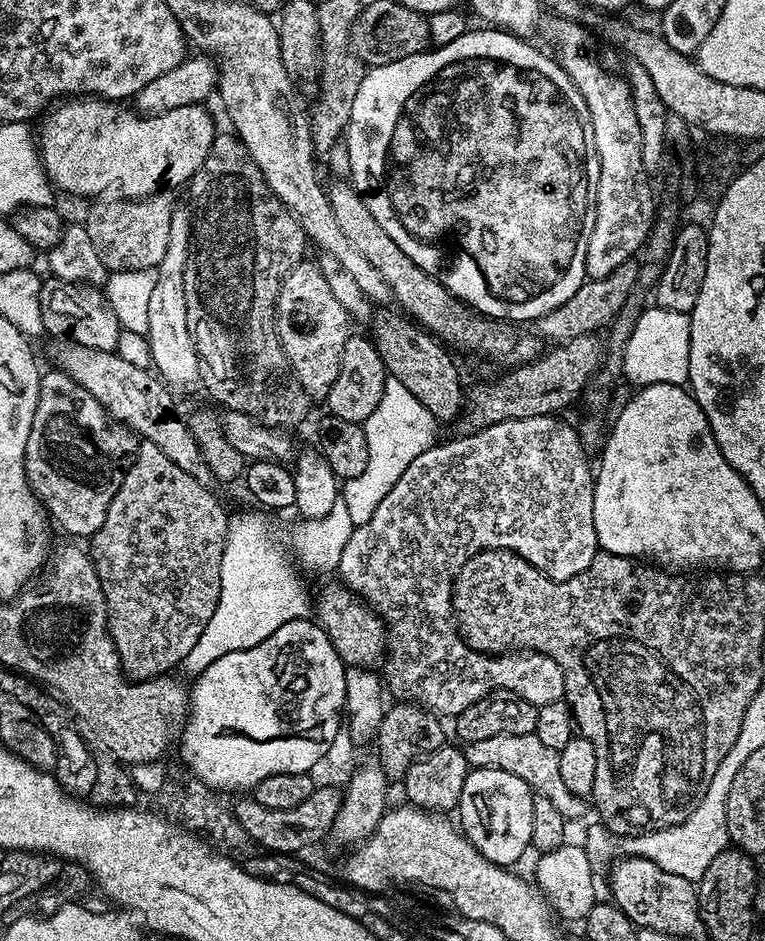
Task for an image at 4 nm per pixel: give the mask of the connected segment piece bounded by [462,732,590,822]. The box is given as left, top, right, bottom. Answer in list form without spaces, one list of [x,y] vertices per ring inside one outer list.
[[[535,732],[530,734],[497,734],[495,738],[482,738],[482,742],[464,744],[462,751],[472,768],[489,768],[490,770],[506,770],[506,774],[514,774],[526,782],[535,795],[550,798],[550,803],[562,814],[565,821],[580,820],[590,812],[590,804],[585,797],[570,794],[565,780],[562,779],[558,767],[560,753],[550,750],[550,746],[543,744],[536,737]]]

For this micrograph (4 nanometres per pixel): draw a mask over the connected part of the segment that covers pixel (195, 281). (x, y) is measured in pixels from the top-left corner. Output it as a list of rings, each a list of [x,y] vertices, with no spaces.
[[[217,135],[212,148],[206,154],[202,166],[192,176],[186,191],[192,199],[190,211],[192,213],[192,247],[188,250],[188,265],[186,266],[186,310],[188,311],[188,322],[192,325],[192,339],[196,342],[196,351],[200,353],[200,359],[206,371],[202,376],[203,387],[208,387],[208,392],[220,404],[225,404],[225,409],[233,412],[241,412],[267,426],[267,428],[278,428],[281,430],[293,430],[308,416],[310,401],[306,390],[298,382],[290,362],[280,345],[280,335],[276,332],[276,299],[280,293],[282,282],[288,276],[288,271],[296,267],[301,260],[305,259],[304,244],[306,237],[302,226],[296,221],[296,217],[289,212],[287,206],[270,190],[266,178],[262,178],[262,170],[250,158],[250,154],[244,149],[243,142],[235,135]]]

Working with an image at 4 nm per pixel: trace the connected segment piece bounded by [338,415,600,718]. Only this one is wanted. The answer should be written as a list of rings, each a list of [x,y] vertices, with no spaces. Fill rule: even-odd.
[[[554,415],[507,420],[498,422],[489,428],[483,428],[481,432],[475,432],[473,436],[456,436],[449,444],[443,444],[443,442],[433,444],[431,448],[418,454],[418,458],[414,458],[414,462],[410,462],[410,466],[406,466],[406,474],[402,474],[402,478],[398,478],[398,482],[394,482],[390,494],[386,494],[386,498],[382,498],[382,502],[378,502],[378,510],[374,510],[374,518],[370,518],[370,522],[357,524],[353,527],[350,542],[346,542],[346,550],[342,550],[340,555],[338,575],[341,578],[339,579],[345,587],[356,593],[365,604],[371,607],[387,627],[387,651],[386,659],[382,664],[382,669],[384,668],[382,680],[387,691],[396,695],[397,701],[418,704],[433,714],[454,718],[462,710],[466,710],[466,706],[478,702],[487,692],[495,692],[498,688],[518,694],[522,698],[526,698],[526,702],[537,706],[564,699],[564,671],[560,669],[554,658],[545,656],[543,652],[529,651],[527,654],[497,655],[495,657],[496,664],[492,664],[493,657],[489,653],[475,652],[474,649],[469,648],[456,626],[452,610],[452,587],[456,581],[458,570],[462,570],[462,566],[471,556],[484,552],[488,548],[505,548],[507,552],[516,552],[522,558],[526,558],[526,562],[534,565],[539,572],[545,572],[549,580],[554,581],[574,578],[574,574],[586,570],[586,566],[590,566],[590,562],[596,556],[600,543],[598,534],[594,530],[594,490],[592,489],[594,468],[593,465],[588,465],[589,453],[586,451],[584,443],[580,441],[579,431],[560,419],[564,418]]]

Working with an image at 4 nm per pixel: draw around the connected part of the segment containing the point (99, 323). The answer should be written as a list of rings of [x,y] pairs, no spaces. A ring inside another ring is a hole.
[[[48,278],[40,285],[40,305],[42,326],[47,335],[73,340],[75,344],[90,346],[90,350],[116,351],[122,329],[114,310],[108,305],[108,297],[99,287]]]

